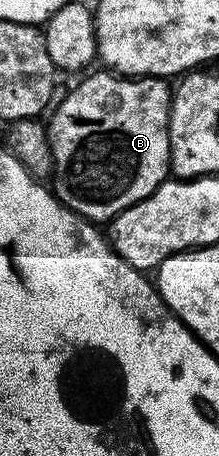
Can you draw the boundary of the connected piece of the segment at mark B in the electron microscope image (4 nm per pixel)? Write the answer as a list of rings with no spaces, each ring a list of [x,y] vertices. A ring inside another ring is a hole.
[[[112,71],[104,73],[89,72],[81,85],[76,85],[60,101],[60,106],[56,110],[53,108],[52,122],[47,122],[48,143],[52,148],[52,175],[50,178],[50,189],[56,200],[62,202],[72,213],[77,213],[79,217],[93,223],[111,222],[123,209],[129,209],[134,203],[146,199],[156,190],[159,185],[164,184],[170,173],[168,163],[168,106],[170,104],[170,89],[161,78],[158,77],[129,77],[127,75],[117,75]]]

